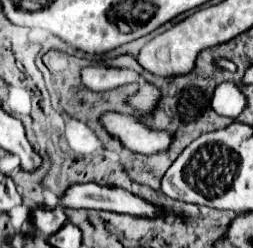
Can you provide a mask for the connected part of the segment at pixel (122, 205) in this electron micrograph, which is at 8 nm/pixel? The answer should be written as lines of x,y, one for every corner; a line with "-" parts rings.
96,183
72,185
60,199
62,207
74,209
106,209
116,213
156,217
158,209
144,199
120,189
120,187
100,187

